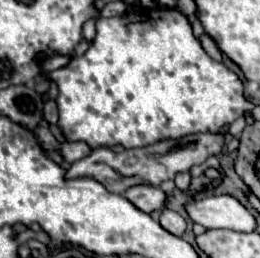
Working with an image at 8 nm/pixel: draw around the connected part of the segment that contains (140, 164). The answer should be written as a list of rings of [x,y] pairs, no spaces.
[[[194,133],[194,135],[184,135],[178,139],[164,139],[154,145],[146,145],[144,149],[152,151],[138,151],[138,149],[126,149],[126,151],[112,151],[106,147],[92,149],[90,155],[86,155],[80,161],[74,161],[66,169],[66,179],[76,179],[76,177],[92,177],[98,183],[102,183],[110,193],[122,195],[126,189],[134,185],[152,185],[160,187],[162,181],[174,179],[176,173],[180,171],[190,171],[194,165],[202,165],[208,157],[218,155],[224,145],[224,135],[222,133]]]

